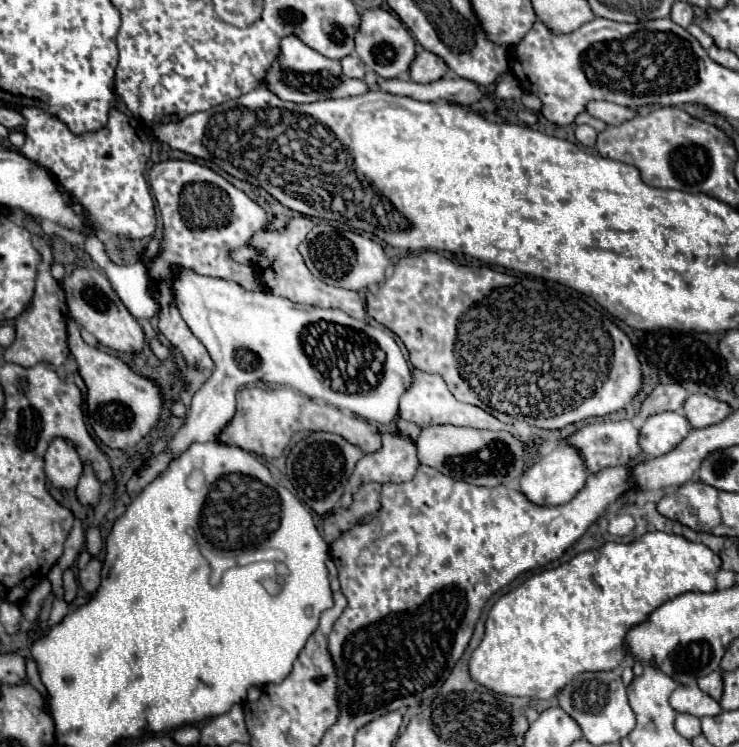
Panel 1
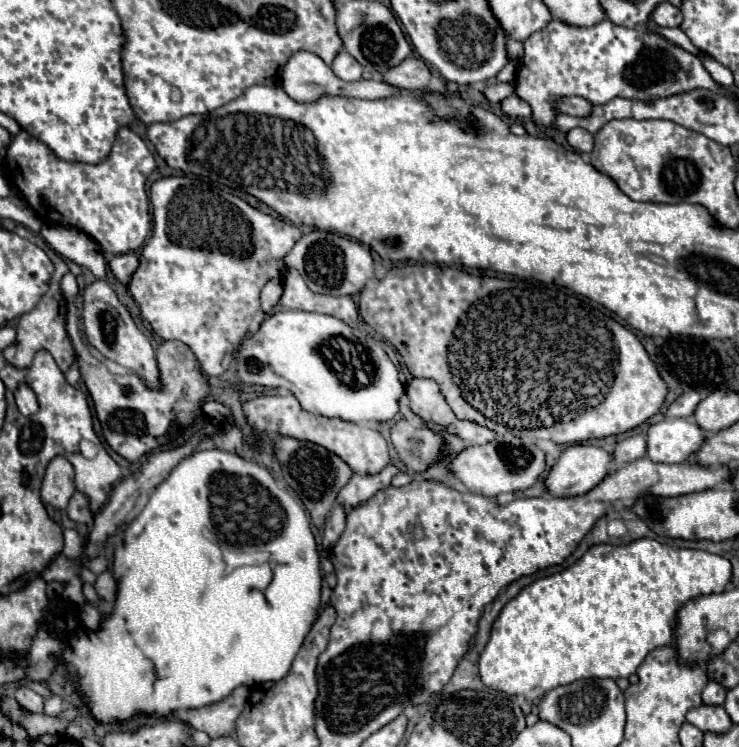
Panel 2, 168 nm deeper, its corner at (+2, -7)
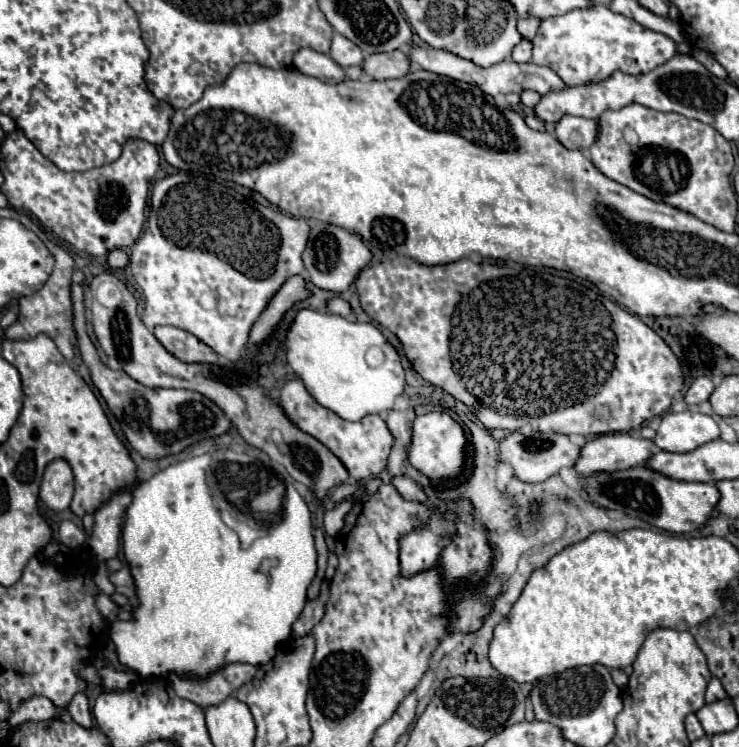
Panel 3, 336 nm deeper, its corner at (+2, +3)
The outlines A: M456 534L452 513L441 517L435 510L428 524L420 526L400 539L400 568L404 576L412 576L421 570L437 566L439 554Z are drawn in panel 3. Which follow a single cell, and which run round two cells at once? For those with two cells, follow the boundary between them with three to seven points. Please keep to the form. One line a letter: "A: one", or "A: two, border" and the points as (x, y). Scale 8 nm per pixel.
A: one

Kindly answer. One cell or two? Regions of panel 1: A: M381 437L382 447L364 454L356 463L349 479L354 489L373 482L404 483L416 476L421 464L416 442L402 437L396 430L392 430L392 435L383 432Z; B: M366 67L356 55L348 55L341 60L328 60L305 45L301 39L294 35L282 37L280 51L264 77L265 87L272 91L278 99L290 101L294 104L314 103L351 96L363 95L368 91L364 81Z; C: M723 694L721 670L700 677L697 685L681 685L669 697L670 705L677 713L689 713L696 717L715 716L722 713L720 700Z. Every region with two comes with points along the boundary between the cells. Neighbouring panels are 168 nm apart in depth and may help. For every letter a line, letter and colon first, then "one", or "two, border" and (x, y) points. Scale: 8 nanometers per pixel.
A: one
B: two, border (341, 60), (340, 66), (342, 71), (347, 76), (360, 80)
C: two, border (696, 686), (708, 694), (719, 701)

